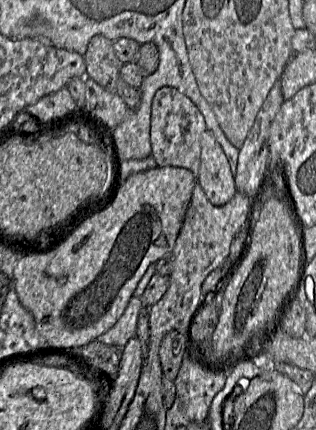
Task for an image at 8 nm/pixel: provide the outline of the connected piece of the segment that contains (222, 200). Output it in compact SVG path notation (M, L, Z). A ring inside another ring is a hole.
M210 130L203 132L200 144L200 168L196 182L214 206L225 205L237 192L228 159Z

